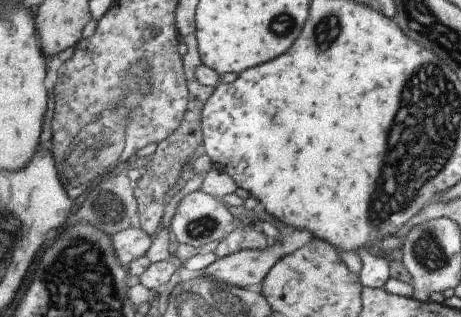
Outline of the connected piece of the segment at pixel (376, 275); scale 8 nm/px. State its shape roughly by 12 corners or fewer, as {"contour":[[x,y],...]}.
{"contour":[[357,248],[360,286],[382,288],[390,256]]}

